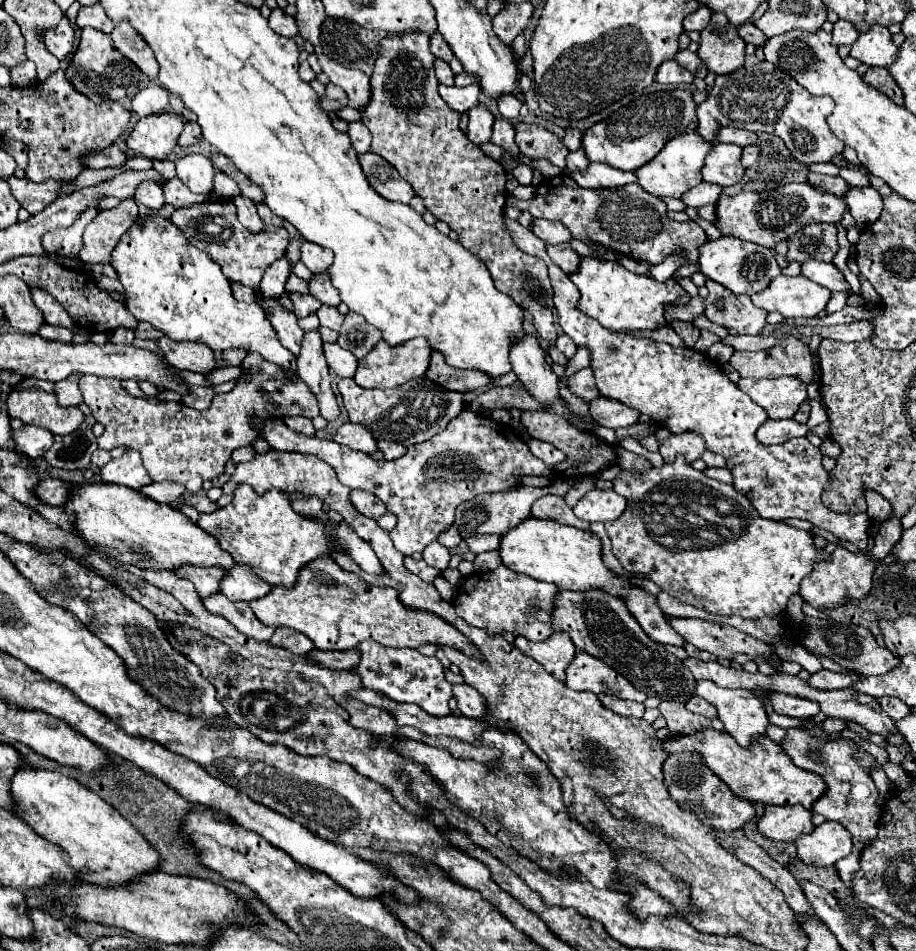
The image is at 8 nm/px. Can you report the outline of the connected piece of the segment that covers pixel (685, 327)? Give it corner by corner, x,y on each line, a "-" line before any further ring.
672,321
670,323
674,327
674,331
682,337
684,345
686,347
694,347
694,343
698,341
700,337
700,329
694,325
694,323
686,323
686,321

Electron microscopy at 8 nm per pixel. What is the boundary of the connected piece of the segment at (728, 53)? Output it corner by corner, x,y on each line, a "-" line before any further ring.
714,13
708,27
700,33
698,55
706,61
708,71
726,75
744,65
744,47
746,43
740,39
738,27
724,13

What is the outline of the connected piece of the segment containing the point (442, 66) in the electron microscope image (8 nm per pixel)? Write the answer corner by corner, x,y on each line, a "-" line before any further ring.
436,59
434,69
436,69
436,77
438,77
438,81
440,81
442,85
454,85
454,75
452,75
452,71
450,71
448,63
444,63
444,61

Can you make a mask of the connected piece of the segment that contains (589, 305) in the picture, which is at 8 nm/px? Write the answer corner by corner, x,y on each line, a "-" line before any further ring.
590,257
582,259
580,269
572,273
570,279
582,293
578,309
600,321
610,331
654,331
664,327
668,325
664,319
664,305
680,299
686,293
674,279
658,283
648,275
626,271
616,261
596,261

